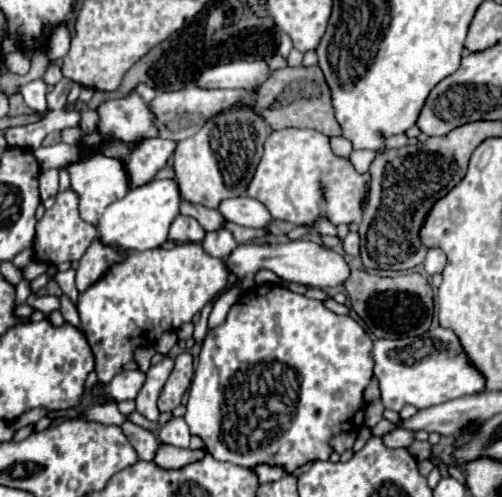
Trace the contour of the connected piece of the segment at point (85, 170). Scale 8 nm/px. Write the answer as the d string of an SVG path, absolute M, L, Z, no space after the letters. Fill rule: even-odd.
M99 153L91 161L69 165L69 175L71 175L71 189L77 191L77 195L79 195L81 219L85 219L87 223L93 223L93 225L97 223L99 215L105 211L107 205L125 197L129 191L127 171L125 171L123 163L117 159L109 159L105 155L99 155Z

